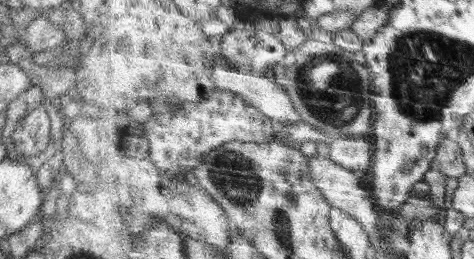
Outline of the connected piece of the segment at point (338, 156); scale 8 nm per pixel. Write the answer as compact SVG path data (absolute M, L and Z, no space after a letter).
M369 136L342 138L330 145L329 158L348 169L370 171L374 164L374 138Z

